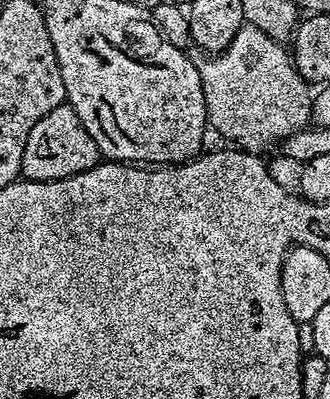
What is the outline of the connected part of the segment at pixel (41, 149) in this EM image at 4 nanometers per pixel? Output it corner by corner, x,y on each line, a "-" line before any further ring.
65,103
54,107
54,111
42,115
42,119
34,123
34,131
30,131
26,139
20,171
30,181
57,181
82,171
90,171
101,161
101,151
94,139
90,139
90,131
82,127
82,119
78,119
71,105

